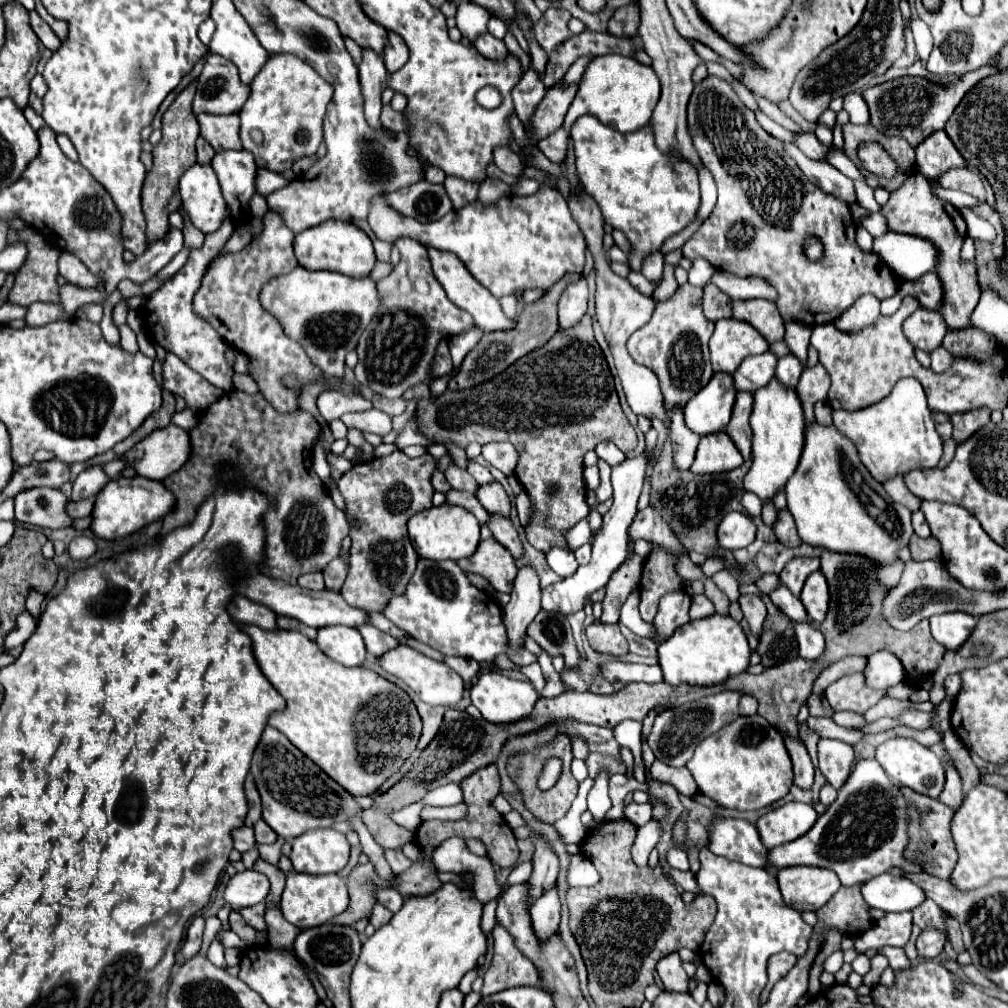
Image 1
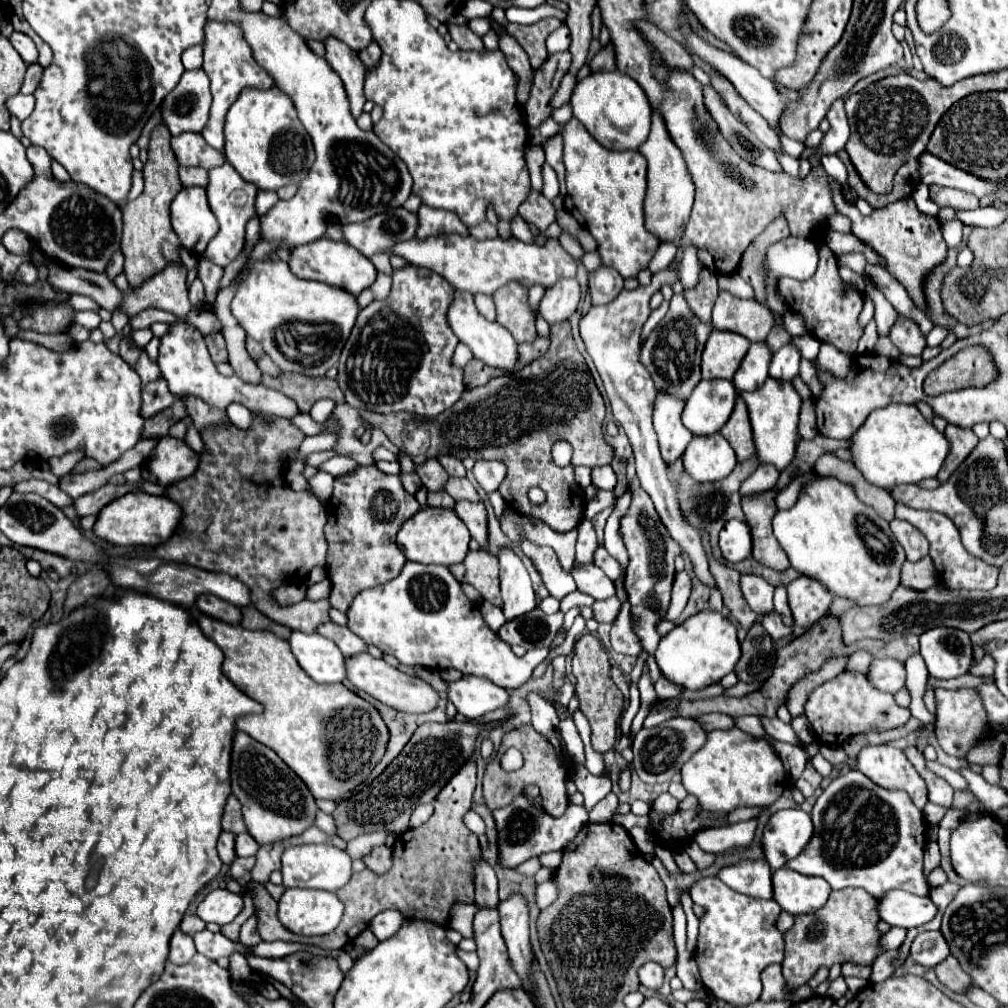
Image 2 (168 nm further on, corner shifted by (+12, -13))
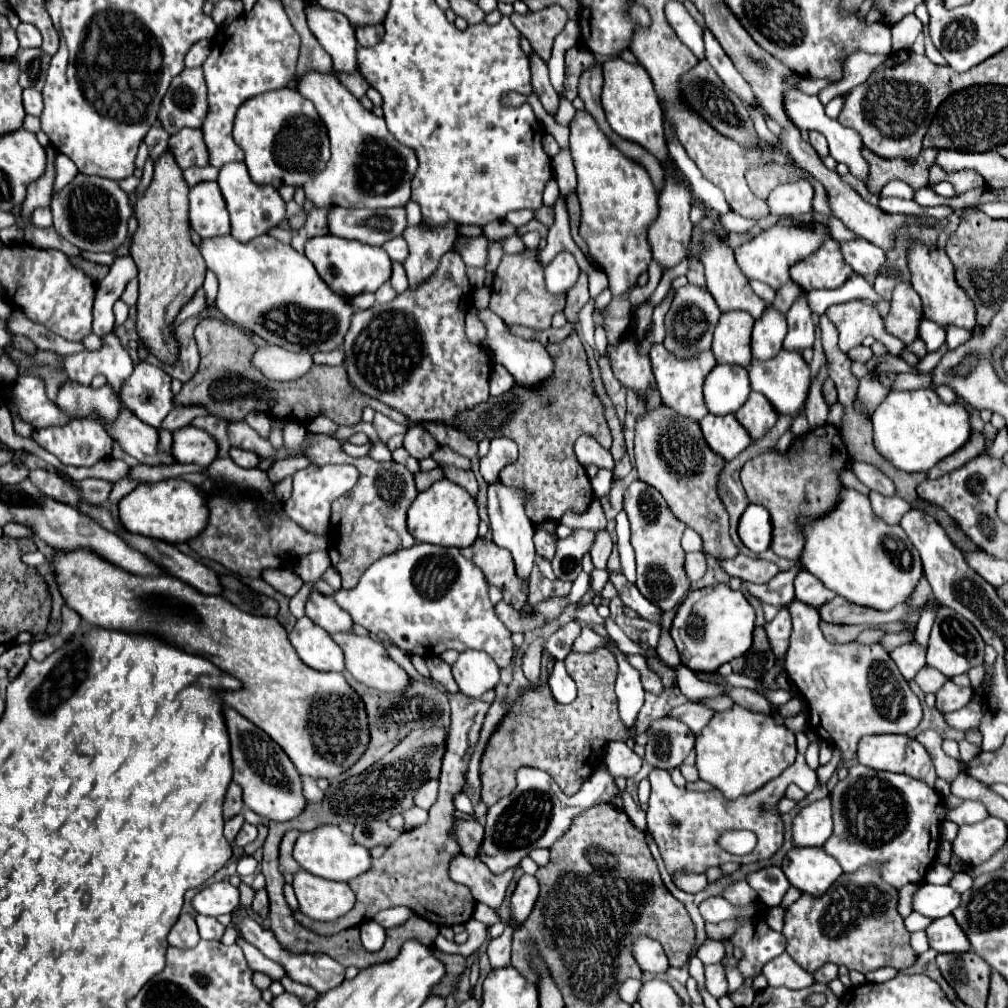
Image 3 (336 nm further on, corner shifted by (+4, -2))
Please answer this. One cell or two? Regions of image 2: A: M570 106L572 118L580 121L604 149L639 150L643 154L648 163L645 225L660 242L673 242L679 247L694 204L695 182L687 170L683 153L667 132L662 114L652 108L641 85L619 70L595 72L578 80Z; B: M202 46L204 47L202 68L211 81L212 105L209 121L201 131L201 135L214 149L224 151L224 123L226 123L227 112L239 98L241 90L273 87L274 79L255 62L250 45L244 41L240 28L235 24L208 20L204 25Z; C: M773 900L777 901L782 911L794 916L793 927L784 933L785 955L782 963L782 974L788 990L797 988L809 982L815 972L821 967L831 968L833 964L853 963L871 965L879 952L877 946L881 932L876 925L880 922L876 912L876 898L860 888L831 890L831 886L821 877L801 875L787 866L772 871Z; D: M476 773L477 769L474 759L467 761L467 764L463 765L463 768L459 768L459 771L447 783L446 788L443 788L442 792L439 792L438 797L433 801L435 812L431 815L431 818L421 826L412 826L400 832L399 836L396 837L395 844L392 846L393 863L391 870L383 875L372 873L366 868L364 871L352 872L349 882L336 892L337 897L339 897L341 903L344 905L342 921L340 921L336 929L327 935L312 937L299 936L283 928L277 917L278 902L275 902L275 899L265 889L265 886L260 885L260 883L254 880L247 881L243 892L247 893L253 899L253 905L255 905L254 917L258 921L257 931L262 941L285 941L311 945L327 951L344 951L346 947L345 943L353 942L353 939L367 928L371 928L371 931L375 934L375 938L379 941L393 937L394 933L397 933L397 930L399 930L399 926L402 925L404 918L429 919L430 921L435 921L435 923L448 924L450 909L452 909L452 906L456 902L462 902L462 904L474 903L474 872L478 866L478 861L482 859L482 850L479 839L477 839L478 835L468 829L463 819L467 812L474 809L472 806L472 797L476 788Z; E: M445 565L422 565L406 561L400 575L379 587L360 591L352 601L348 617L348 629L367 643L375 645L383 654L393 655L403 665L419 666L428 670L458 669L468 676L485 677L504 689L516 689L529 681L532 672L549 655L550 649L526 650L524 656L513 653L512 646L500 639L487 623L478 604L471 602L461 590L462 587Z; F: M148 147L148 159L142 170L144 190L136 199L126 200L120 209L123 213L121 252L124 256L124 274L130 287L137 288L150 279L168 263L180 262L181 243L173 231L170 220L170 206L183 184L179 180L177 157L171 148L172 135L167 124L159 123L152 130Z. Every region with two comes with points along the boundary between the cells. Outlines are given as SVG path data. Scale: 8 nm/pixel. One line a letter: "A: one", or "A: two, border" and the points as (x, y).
A: two, border (653, 109), (651, 111), (648, 134), (638, 149)
B: one
C: two, border (832, 890), (821, 908), (814, 912), (794, 916)
D: two, border (403, 918), (398, 910), (386, 908), (381, 910), (368, 923), (368, 927)
E: one
F: one

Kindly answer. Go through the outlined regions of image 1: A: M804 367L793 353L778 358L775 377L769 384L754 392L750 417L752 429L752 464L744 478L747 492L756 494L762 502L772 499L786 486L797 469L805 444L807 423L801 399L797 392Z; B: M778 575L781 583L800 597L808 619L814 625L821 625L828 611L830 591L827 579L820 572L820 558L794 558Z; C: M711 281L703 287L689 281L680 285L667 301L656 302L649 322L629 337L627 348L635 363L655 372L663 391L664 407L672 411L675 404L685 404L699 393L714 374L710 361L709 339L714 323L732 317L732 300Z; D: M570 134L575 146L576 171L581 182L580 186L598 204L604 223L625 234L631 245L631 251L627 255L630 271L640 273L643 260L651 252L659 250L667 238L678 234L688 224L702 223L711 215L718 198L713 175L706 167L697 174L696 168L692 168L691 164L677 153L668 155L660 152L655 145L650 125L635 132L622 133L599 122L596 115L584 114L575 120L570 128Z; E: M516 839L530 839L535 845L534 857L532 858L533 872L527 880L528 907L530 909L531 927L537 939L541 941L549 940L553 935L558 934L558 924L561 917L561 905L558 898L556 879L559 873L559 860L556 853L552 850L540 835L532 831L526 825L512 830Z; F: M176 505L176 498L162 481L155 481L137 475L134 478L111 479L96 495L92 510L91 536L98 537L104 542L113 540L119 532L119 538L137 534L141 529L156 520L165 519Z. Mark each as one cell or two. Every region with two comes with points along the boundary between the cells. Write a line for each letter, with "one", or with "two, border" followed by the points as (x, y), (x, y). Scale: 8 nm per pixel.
A: two, border (775, 378), (786, 386), (795, 387)
B: two, border (819, 569), (817, 568), (804, 581), (799, 593), (800, 596)
C: two, border (703, 287), (701, 309), (704, 315), (713, 323)
D: two, border (697, 174), (699, 203), (694, 213), (693, 223)
E: two, border (554, 887), (544, 892), (529, 908)
F: one

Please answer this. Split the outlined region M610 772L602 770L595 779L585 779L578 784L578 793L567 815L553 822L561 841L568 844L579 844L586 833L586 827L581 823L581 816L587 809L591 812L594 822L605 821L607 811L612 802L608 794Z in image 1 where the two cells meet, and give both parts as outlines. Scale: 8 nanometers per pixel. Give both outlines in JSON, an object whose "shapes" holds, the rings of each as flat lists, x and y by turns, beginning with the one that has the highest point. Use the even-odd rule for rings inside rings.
{"shapes":[[[602,770,594,779,594,786,588,795,588,810,594,822,605,821,607,811,611,809,612,802,608,794,610,772]],[[585,779,578,784,578,793,576,793,575,801,571,805,571,809,567,811,567,815,553,822,561,841,568,844,579,844,583,840,586,833,586,827,581,823,583,812,588,809,588,795,594,786,594,779]]]}

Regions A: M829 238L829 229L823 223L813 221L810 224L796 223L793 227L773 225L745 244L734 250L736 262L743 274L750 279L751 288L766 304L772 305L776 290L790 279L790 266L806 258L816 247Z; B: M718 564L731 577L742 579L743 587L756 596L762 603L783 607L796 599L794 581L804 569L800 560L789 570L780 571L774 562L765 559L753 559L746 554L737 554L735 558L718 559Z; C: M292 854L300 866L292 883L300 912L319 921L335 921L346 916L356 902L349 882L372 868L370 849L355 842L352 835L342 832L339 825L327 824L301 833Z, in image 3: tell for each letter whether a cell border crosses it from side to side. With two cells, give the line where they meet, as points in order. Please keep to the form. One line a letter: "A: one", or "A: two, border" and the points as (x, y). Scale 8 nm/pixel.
A: two, border (750, 279), (763, 281), (775, 291)
B: two, border (779, 570), (766, 583), (758, 584), (742, 581)
C: two, border (300, 869), (305, 869), (326, 879), (346, 881), (348, 883)

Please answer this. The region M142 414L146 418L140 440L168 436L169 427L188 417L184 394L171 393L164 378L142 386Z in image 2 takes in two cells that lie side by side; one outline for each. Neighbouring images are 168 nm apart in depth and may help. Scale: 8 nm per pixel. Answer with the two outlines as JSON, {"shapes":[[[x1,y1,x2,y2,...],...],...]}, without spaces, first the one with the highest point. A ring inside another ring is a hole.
{"shapes":[[[159,378,142,386,142,414,144,418,152,417,164,409,171,408,173,404,183,403,184,394,171,393,170,386,164,378]],[[184,403,173,404,171,408,164,409,162,412,146,418,140,440,156,439,168,436,169,427,176,421,188,417,187,409]]]}

